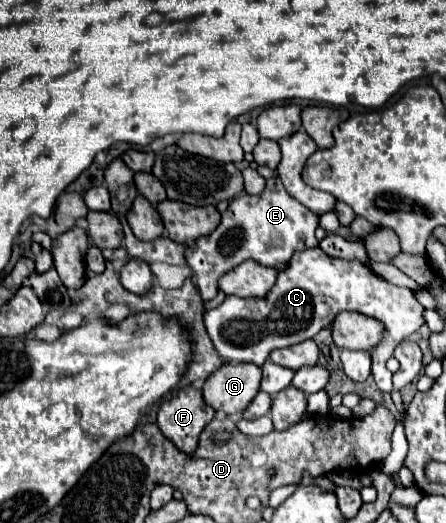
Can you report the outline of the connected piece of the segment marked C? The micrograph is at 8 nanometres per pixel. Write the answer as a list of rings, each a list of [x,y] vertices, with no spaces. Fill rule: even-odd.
[[[311,248],[291,258],[291,264],[279,272],[277,282],[267,292],[267,296],[263,298],[227,296],[223,304],[205,312],[205,326],[219,356],[223,356],[227,362],[253,362],[261,366],[271,350],[287,348],[313,338],[321,328],[331,326],[335,316],[343,310],[357,310],[365,316],[381,320],[387,328],[383,340],[385,346],[377,346],[371,356],[373,356],[373,376],[377,386],[381,390],[389,388],[393,402],[401,414],[401,420],[397,422],[397,428],[393,432],[393,450],[381,464],[381,472],[393,476],[403,468],[407,456],[407,438],[403,428],[407,410],[401,402],[401,394],[393,392],[391,384],[393,374],[385,368],[385,362],[393,356],[393,350],[401,340],[405,340],[425,324],[423,320],[425,308],[419,304],[415,292],[385,282],[359,260],[347,262],[327,256],[321,248]]]

